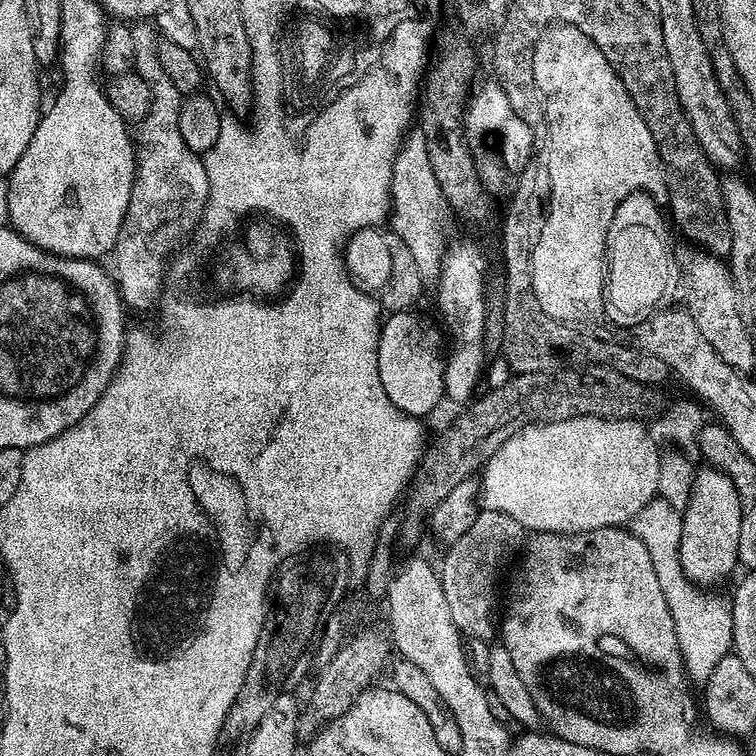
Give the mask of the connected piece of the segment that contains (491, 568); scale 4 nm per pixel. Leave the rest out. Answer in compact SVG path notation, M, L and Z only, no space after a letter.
M487 510L481 511L475 522L454 542L448 549L448 557L444 560L444 572L440 576L440 585L446 594L446 606L450 606L450 618L456 624L456 629L465 637L473 636L476 640L493 639L494 636L494 616L492 620L492 607L496 604L496 575L500 572L500 567L504 564L504 555L511 550L512 544L508 540L516 539L523 541L526 536L525 529L516 526L508 528L509 517Z

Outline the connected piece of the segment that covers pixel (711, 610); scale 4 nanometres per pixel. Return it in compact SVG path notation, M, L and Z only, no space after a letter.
M653 498L648 501L644 509L632 517L630 521L631 535L643 544L644 549L648 551L648 557L654 570L656 571L657 584L666 600L666 606L672 615L674 630L676 631L676 641L680 647L680 658L682 668L689 677L707 682L710 674L714 674L714 666L722 662L722 658L733 651L732 646L732 613L727 599L719 600L716 596L703 596L703 591L698 590L697 585L693 584L684 573L684 567L680 561L680 535L682 534L682 516L677 509L659 498Z

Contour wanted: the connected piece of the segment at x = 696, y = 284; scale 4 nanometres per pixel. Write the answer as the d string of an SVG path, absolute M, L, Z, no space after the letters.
M684 248L675 253L679 275L682 277L682 296L684 304L688 307L688 316L691 327L702 334L710 346L737 372L751 373L753 341L748 339L748 331L742 322L742 314L738 314L738 298L734 294L732 275L728 272L728 265L721 259L715 260L707 256L706 251L695 252L692 248Z

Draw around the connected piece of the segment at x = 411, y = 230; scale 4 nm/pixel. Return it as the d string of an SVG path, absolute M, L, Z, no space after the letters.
M420 134L409 135L407 139L399 145L396 153L396 161L392 164L392 190L390 193L390 221L396 227L395 235L404 241L404 244L410 248L413 255L413 262L424 278L439 277L442 272L442 265L445 260L446 247L444 248L444 236L440 233L440 216L436 213L436 204L432 201L432 192L437 191L438 185L430 162L426 158L426 146L424 137Z

